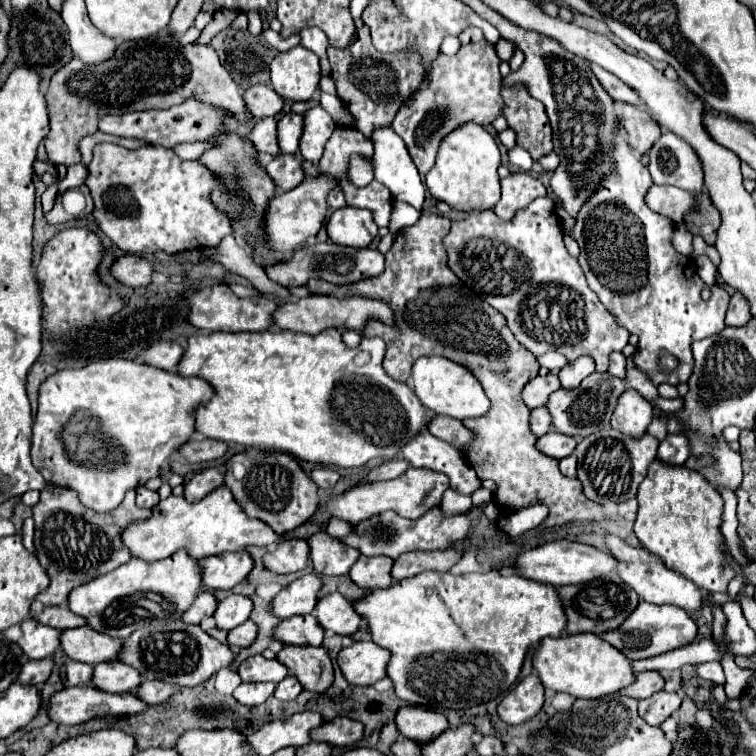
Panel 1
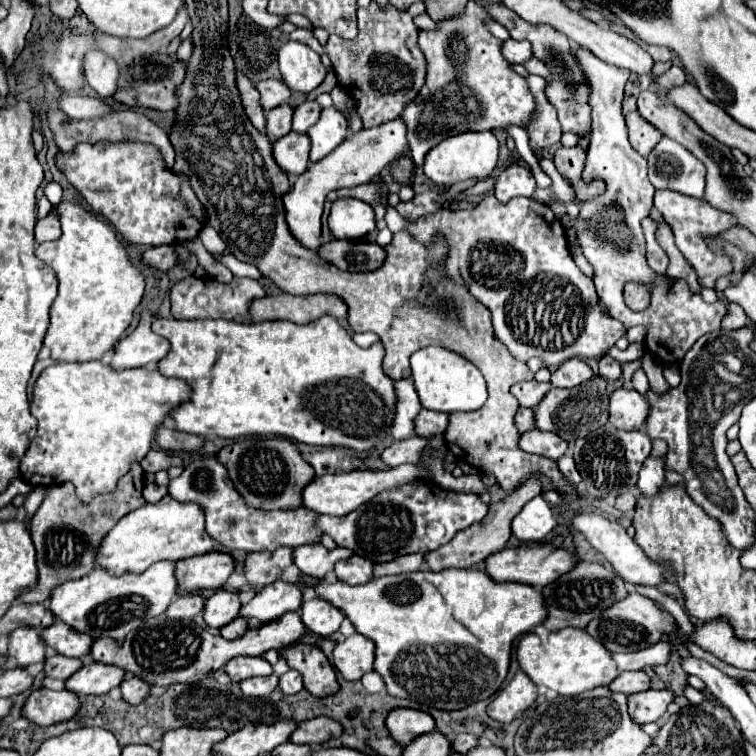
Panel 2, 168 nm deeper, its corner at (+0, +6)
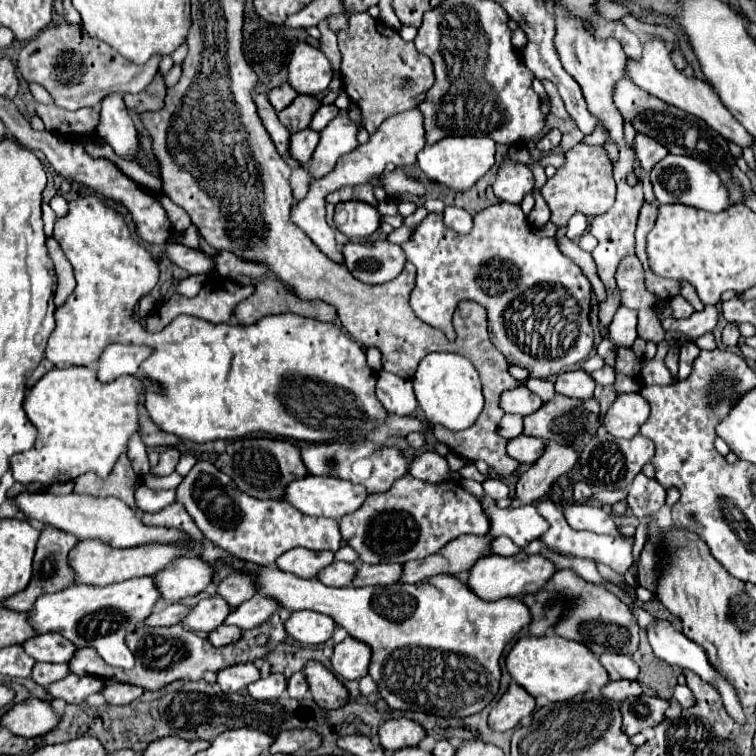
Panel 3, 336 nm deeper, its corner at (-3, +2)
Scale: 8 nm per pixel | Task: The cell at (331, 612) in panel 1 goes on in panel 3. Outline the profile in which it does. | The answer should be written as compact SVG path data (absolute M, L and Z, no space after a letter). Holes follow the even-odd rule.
M293 612L285 622L289 638L301 644L323 644L333 636L335 622L323 614Z

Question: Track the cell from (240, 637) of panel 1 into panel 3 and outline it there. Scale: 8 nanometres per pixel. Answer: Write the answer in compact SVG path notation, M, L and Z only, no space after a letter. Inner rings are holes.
M221 624L217 630L209 632L207 640L213 644L213 646L227 646L227 644L233 644L241 638L241 630L235 628L235 626L227 626L227 624Z

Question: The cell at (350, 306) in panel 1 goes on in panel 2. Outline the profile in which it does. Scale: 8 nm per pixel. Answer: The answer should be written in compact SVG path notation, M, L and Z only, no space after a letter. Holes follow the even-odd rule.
M278 294L268 298L258 298L252 302L250 310L254 322L266 320L290 320L294 324L310 324L320 316L334 316L344 320L348 316L346 302L336 294L312 294L312 296L292 296Z

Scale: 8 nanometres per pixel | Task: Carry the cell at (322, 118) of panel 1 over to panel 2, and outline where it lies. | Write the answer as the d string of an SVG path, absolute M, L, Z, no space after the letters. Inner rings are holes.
M324 108L320 112L320 120L308 130L312 148L310 148L310 160L318 162L324 156L328 156L346 136L348 126L346 118L336 108Z

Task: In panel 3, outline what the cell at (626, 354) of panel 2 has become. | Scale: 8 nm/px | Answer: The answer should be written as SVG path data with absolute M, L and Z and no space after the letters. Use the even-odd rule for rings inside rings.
M602 339L596 347L596 353L604 358L606 365L614 365L616 350L609 340Z

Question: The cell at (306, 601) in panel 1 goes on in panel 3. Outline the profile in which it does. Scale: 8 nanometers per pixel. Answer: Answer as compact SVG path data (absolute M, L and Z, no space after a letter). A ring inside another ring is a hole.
M255 594L251 600L237 606L227 616L225 624L239 626L241 630L251 630L251 628L259 626L259 622L267 620L275 610L277 610L277 606L275 606L275 602L271 602L271 598L263 598L263 594Z

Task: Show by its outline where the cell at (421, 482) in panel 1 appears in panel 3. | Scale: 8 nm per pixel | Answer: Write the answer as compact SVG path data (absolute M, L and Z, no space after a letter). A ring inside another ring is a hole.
M307 474L301 480L293 480L287 484L287 490L283 494L283 500L289 502L293 508L297 508L301 514L307 516L325 516L325 518L343 518L345 514L355 512L367 498L367 490L363 486L355 486L351 482L335 480L335 478L323 478L323 476L311 476Z

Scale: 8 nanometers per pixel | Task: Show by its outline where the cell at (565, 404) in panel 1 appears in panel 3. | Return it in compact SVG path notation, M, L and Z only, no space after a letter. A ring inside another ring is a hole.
M555 396L551 402L545 402L535 414L529 414L523 418L523 434L527 436L537 436L543 440L555 440L561 444L569 446L579 446L585 440L589 440L591 434L597 432L599 428L599 402L595 398L591 400L573 400L573 398L563 398Z

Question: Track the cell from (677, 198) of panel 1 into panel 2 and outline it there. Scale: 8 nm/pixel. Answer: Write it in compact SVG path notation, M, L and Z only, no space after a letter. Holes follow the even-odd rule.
M656 190L654 194L654 206L658 208L658 212L664 216L664 220L672 226L672 232L676 236L676 246L680 248L680 252L684 254L684 258L690 262L690 266L696 270L698 274L698 282L706 288L714 288L714 282L730 272L730 262L724 256L714 256L704 238L706 236L716 236L726 228L738 226L736 218L732 214L724 214L716 208L712 208L704 198L692 198L674 190Z

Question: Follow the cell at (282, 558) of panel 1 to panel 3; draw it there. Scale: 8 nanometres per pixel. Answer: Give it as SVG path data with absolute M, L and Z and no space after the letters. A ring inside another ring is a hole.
M229 574L217 586L217 596L221 596L231 610L249 600L253 594L255 590L251 590L251 578L247 578L247 574Z

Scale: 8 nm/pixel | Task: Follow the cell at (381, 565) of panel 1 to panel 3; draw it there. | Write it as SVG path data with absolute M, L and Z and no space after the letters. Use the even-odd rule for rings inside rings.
M333 562L331 566L327 566L325 570L321 570L317 574L319 582L323 582L325 586L349 586L351 578L355 576L355 564L347 564L347 562Z

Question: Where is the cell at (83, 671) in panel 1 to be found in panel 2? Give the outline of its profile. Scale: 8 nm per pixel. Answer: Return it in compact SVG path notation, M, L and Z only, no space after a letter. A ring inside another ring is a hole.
M52 656L52 658L46 658L46 664L44 664L44 672L46 676L50 678L56 678L56 680L62 680L66 682L72 674L76 674L80 668L84 666L84 662L80 658L68 658L68 656Z

